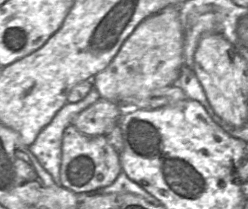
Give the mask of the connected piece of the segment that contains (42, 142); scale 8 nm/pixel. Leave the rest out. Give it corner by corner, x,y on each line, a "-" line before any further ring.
92,86
88,95
77,103
66,103
38,134
29,146
31,153
42,167
51,175
55,183
60,184
62,161
62,137
66,127
84,109
100,99
98,91

